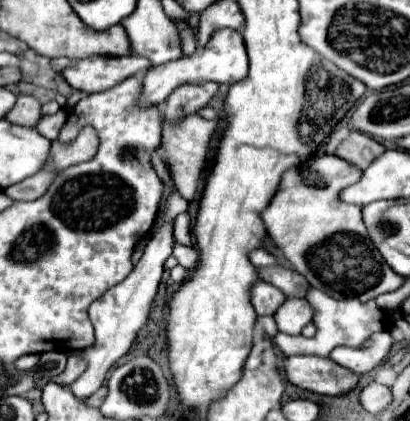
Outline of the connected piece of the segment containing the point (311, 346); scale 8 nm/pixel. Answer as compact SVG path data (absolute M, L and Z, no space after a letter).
M309 288L309 292L305 294L305 300L311 304L311 308L315 310L313 322L317 326L317 334L313 338L291 338L287 334L275 334L271 340L273 344L285 354L317 354L317 356L329 356L329 352L335 346L361 346L373 332L385 330L387 318L385 314L377 308L377 304L373 300L369 302L357 302L357 298L349 298L349 300L335 300L329 294L325 294L323 290L317 288Z

